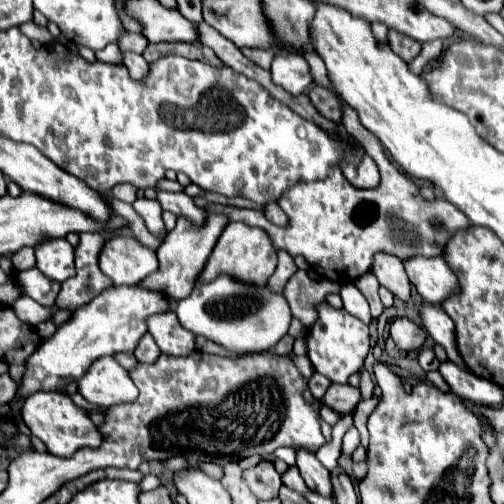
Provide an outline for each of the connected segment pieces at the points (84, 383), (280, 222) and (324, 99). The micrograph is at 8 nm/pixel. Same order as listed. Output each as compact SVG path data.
M113 356L95 360L81 376L81 380L77 380L77 392L89 404L95 404L99 408L137 400L135 384L131 382L127 370L121 368Z
M277 202L265 204L265 206L263 206L263 214L265 214L265 218L267 218L269 222L273 222L273 224L277 224L277 226L285 226L285 224L287 224L287 214L279 208Z
M311 86L309 90L309 98L313 102L313 106L329 120L333 120L335 124L341 122L341 102L339 98L329 90L329 88L323 88L323 86Z

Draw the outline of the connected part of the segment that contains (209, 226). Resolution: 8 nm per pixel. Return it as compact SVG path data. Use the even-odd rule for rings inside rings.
M205 212L205 216L209 216L209 220L205 220L205 224L201 228L193 228L193 224L189 224L189 220L185 216L179 216L177 226L167 234L165 242L157 250L159 252L159 270L155 274L151 274L147 280L143 280L139 286L157 290L157 292L165 294L165 298L169 298L171 302L177 302L177 300L189 296L197 274L203 270L223 228L229 224L229 220L225 220L225 216L221 216L221 214Z

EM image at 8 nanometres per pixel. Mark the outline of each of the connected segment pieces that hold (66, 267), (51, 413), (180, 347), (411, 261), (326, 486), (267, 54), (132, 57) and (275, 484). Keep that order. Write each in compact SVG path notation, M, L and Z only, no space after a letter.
M65 238L47 240L45 244L37 246L37 268L51 280L63 282L71 276L75 276L75 264L73 264L73 246Z
M33 392L23 400L23 408L21 408L21 418L27 424L27 428L31 430L33 436L37 436L51 454L61 456L61 458L69 458L71 454L75 454L79 448L83 446L91 446L97 448L101 444L101 434L97 430L97 426L91 422L91 418L87 416L85 410L77 408L69 396L61 394L61 392Z
M175 312L155 314L147 320L147 326L163 354L179 358L189 356L189 352L195 350L195 336L181 328Z
M413 256L403 260L403 266L411 284L417 288L421 298L429 304L439 306L447 296L459 290L453 270L439 256L437 258Z
M297 448L297 468L311 490L319 492L321 496L331 496L331 474L317 460L315 452L309 452L307 448Z
M243 48L241 52L243 52L243 56L247 60L251 60L253 64L257 64L257 66L261 66L265 70L269 70L271 60L275 58L275 54L271 50L265 50L265 48Z
M123 52L123 66L127 66L133 80L145 78L145 74L149 70L149 64L145 62L145 58L135 52Z
M259 462L255 468L245 470L243 474L247 486L259 500L271 500L277 498L279 488L281 488L281 478L273 466L273 462Z

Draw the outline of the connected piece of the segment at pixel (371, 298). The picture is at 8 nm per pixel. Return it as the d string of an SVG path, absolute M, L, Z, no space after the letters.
M367 272L367 274L363 274L361 278L355 280L355 286L357 286L357 288L363 292L363 296L367 298L367 302L369 302L369 306L371 306L373 318L379 318L385 308L383 308L383 304L381 304L381 300L379 300L379 294L377 294L377 290L379 290L377 278L375 278L371 272Z

